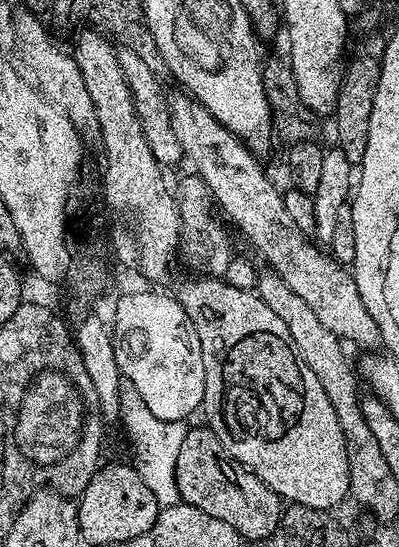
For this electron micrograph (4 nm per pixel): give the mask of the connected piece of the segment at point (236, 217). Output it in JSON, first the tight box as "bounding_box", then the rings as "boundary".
{"bounding_box":[168,96,381,350],"boundary":[[[173,96],[168,103],[174,135],[178,135],[178,143],[182,143],[185,158],[189,162],[192,160],[192,165],[196,168],[193,170],[211,191],[212,200],[218,206],[219,212],[225,218],[228,216],[227,220],[233,226],[236,224],[240,228],[245,239],[272,264],[269,265],[271,272],[277,273],[288,284],[290,291],[294,291],[294,295],[299,295],[310,306],[310,311],[318,315],[318,320],[326,326],[326,331],[330,331],[349,346],[350,344],[361,345],[361,350],[375,350],[381,344],[380,332],[370,311],[366,311],[366,303],[362,303],[362,295],[358,295],[356,278],[345,266],[340,265],[335,258],[325,252],[315,240],[310,239],[309,234],[294,227],[294,219],[290,219],[290,215],[286,212],[283,192],[279,188],[276,190],[275,183],[264,174],[263,167],[256,162],[259,161],[257,154],[253,153],[222,123],[218,123],[218,119],[214,119],[214,115],[210,115],[210,111],[206,111],[206,107],[201,105],[195,97],[183,96],[176,98]]]}

